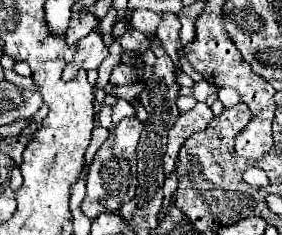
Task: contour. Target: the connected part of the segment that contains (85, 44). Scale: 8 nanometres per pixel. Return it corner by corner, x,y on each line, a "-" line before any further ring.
90,32
88,36
78,40
78,50
74,60
69,63
62,73
62,80
69,81
76,75
76,70
96,70
102,60
108,56
108,48
102,42
102,34

